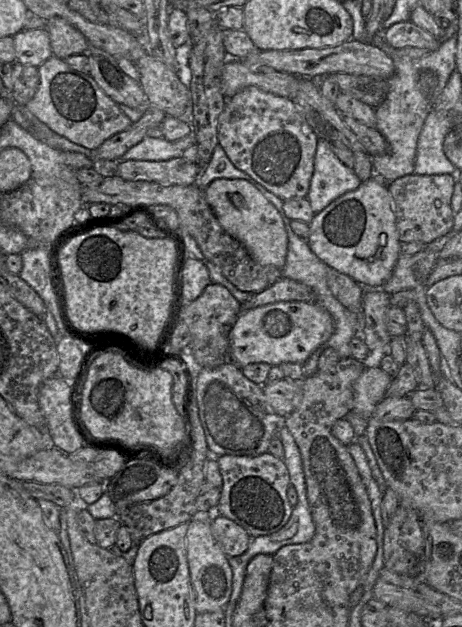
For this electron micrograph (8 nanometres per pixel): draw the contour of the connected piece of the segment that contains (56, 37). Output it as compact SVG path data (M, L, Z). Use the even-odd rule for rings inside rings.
M61 17L47 19L53 56L65 59L72 55L85 54L90 48L87 38L72 24Z

